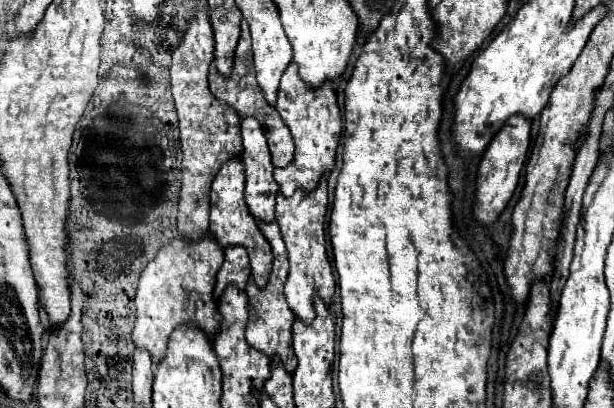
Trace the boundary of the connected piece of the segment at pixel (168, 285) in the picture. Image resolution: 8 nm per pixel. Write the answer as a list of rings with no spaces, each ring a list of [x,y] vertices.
[[[207,234],[199,242],[175,238],[169,246],[161,248],[157,256],[141,272],[135,294],[137,320],[131,332],[131,340],[135,342],[137,348],[149,350],[153,364],[159,364],[165,358],[167,340],[171,332],[181,324],[197,326],[199,330],[205,332],[209,340],[217,336],[221,314],[217,312],[217,304],[213,300],[213,288],[221,264],[223,264],[223,250]]]

